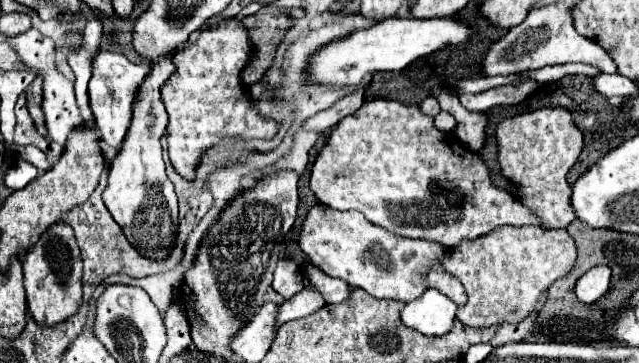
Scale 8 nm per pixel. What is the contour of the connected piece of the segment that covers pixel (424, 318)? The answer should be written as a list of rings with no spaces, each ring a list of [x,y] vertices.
[[[427,290],[401,310],[401,322],[427,336],[443,336],[452,328],[457,304],[437,290]]]

